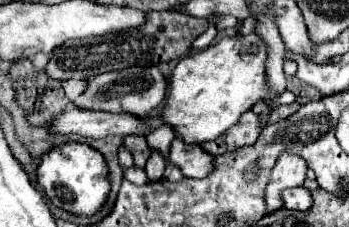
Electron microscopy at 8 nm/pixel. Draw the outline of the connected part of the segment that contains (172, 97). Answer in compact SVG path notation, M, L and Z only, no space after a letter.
M257 34L225 36L207 50L181 58L171 76L171 92L163 108L163 120L171 124L187 144L219 138L241 114L269 94L265 60L267 44Z

